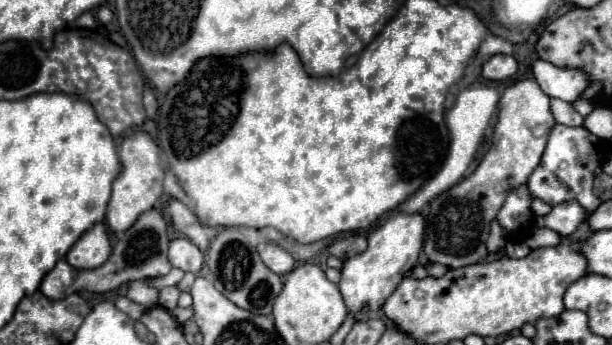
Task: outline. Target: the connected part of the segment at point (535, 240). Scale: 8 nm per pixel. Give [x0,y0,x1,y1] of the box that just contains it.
[524,228,560,250]

